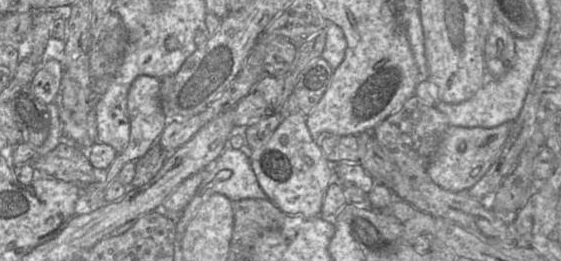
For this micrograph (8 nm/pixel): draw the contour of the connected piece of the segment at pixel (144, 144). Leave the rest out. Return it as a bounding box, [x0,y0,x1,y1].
[81,75,170,211]

